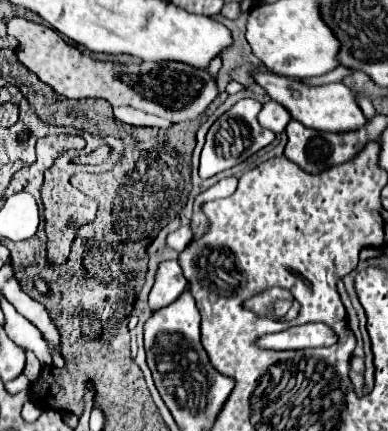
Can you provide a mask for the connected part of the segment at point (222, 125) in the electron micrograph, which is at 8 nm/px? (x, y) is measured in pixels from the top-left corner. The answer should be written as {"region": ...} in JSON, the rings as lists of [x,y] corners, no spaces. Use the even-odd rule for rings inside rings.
{"region":[[[245,98],[245,100],[239,100],[231,110],[227,110],[213,122],[213,126],[207,132],[203,152],[201,152],[201,164],[199,164],[201,178],[211,178],[217,172],[223,172],[227,168],[241,164],[243,160],[247,160],[249,156],[253,156],[255,152],[259,152],[261,148],[265,148],[267,144],[275,140],[275,134],[271,130],[265,130],[259,126],[257,122],[259,110],[261,110],[261,104],[257,100]]]}

